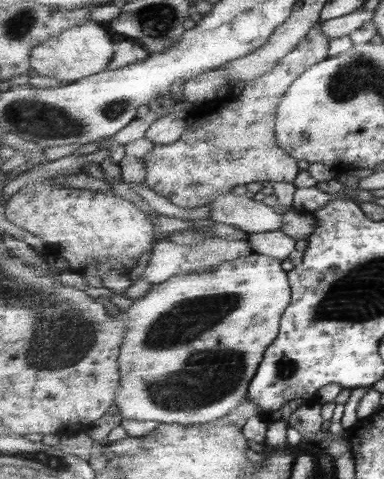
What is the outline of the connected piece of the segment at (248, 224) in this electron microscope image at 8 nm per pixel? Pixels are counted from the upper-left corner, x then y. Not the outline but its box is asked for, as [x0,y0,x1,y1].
[208,193,283,234]

